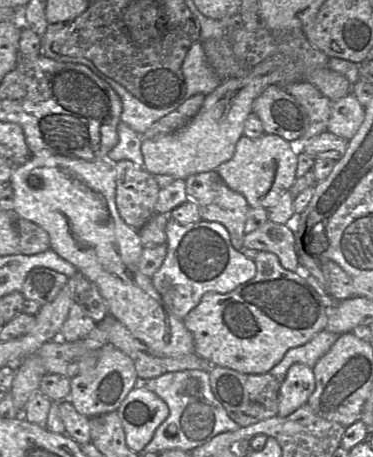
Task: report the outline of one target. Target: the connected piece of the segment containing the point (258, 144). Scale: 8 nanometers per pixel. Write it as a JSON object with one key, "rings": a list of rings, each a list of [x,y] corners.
{"rings":[[[264,134],[259,138],[249,138],[242,135],[233,157],[215,170],[227,186],[246,199],[251,208],[268,209],[295,182],[297,163],[298,149],[280,136]]]}

